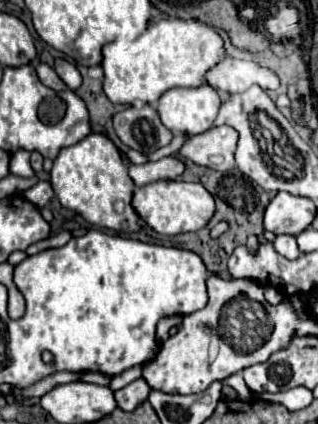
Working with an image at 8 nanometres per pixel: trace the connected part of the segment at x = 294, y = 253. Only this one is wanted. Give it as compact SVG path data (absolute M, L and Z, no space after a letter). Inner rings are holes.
M277 236L275 242L273 242L273 248L289 258L289 260L295 260L299 256L299 248L297 248L297 242L295 242L295 236Z

